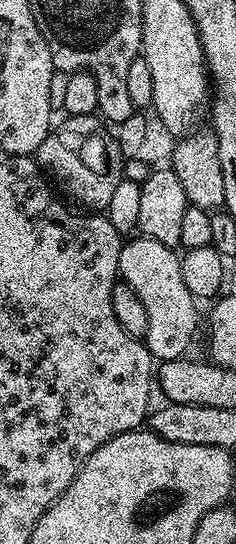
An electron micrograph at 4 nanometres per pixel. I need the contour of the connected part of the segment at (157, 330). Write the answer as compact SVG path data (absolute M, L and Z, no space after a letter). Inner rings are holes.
M128 238L119 250L119 275L122 282L127 283L133 293L137 293L141 305L145 305L145 313L149 316L149 329L145 336L147 348L152 360L160 364L168 363L171 359L182 359L188 354L187 346L195 335L197 301L189 289L185 289L180 256L176 248L161 245L161 241L135 238Z

